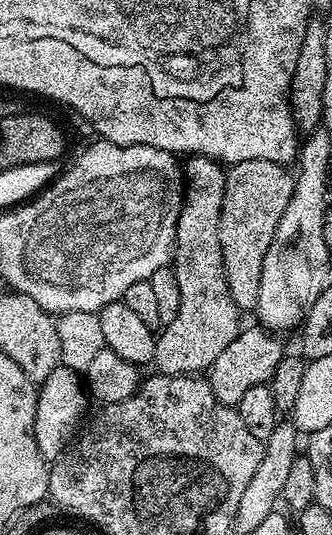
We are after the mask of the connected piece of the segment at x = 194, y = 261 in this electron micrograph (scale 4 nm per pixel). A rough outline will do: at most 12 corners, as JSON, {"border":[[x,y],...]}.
{"border":[[193,155],[152,360],[204,374],[243,328],[219,243],[226,170]]}

